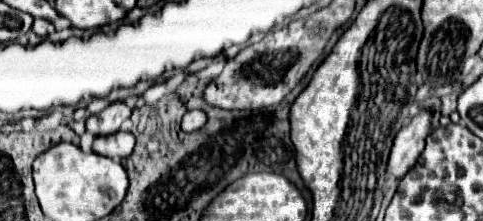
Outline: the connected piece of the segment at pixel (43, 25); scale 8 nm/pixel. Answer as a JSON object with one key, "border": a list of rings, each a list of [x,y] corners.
{"border":[[[37,18],[35,22],[33,22],[33,28],[31,28],[37,36],[41,36],[41,38],[45,38],[45,36],[49,36],[49,34],[53,34],[55,32],[55,28],[53,28],[53,24],[51,22],[45,22],[45,20],[41,20],[41,18]]]}

